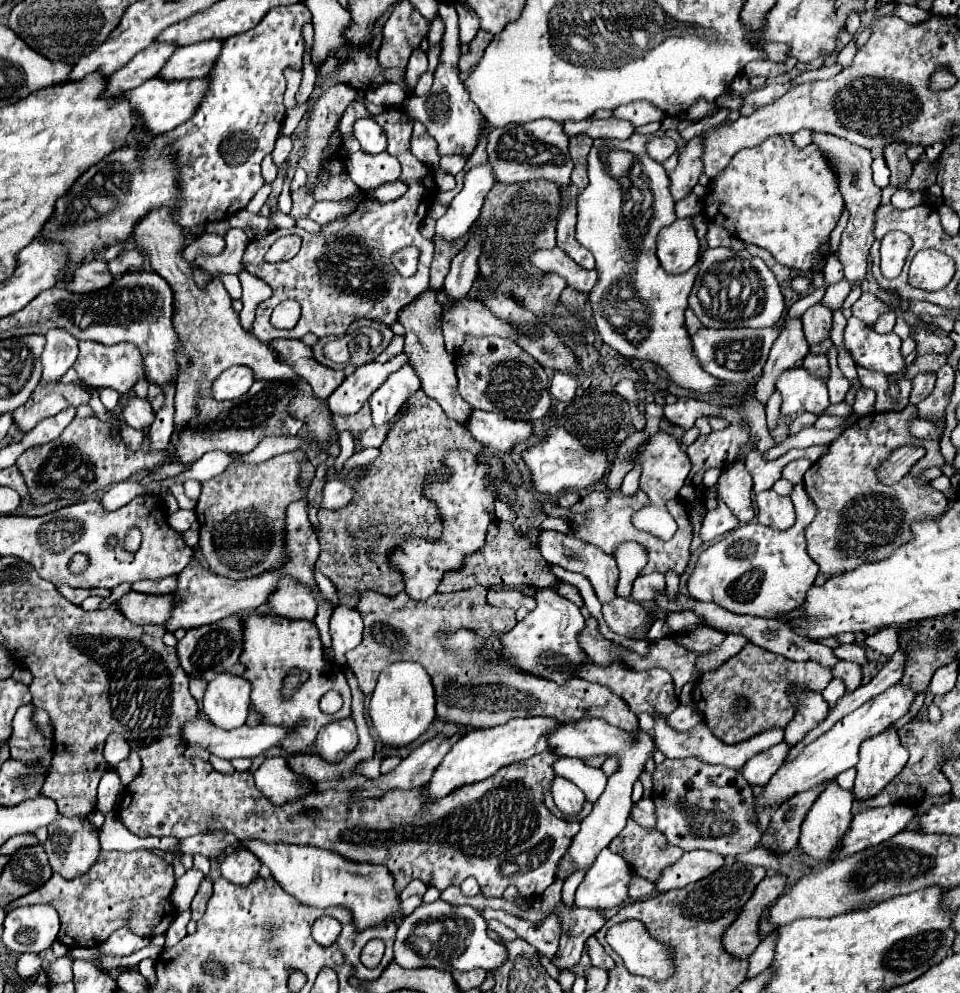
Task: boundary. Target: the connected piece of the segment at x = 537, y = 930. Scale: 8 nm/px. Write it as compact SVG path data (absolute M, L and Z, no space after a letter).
M485 909L480 911L480 914L487 922L491 919L498 919L504 925L508 925L510 929L514 929L520 935L520 939L528 941L544 957L548 957L548 959L554 957L554 951L558 949L558 939L560 939L560 925L558 925L556 915L550 915L540 925L532 925L532 923L522 921L522 919L518 919L518 917L502 910Z

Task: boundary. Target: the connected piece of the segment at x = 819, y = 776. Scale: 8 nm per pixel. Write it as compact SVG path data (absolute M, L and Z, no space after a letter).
M898 683L898 685L892 685L890 689L886 689L886 693L880 693L878 697L866 701L866 705L858 707L854 713L848 713L846 717L842 717L830 731L820 735L810 745L806 745L794 761L782 765L772 775L772 779L762 787L762 793L754 799L754 811L750 813L750 821L758 823L758 813L762 809L778 807L784 801L788 801L790 797L794 797L796 793L808 791L808 789L816 787L818 783L830 781L830 779L838 777L842 771L854 767L858 763L858 747L868 737L874 737L874 735L882 733L884 729L894 725L900 717L904 717L910 711L912 701L914 701L914 693L910 693L910 689L906 689L904 685Z

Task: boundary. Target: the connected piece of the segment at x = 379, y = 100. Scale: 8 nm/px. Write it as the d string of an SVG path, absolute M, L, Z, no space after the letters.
M386 83L386 85L366 93L366 99L376 105L402 105L404 97L406 97L406 93L394 83Z

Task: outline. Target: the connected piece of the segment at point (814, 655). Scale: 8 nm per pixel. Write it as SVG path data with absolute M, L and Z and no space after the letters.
M666 595L658 597L656 599L656 605L668 609L668 611L680 611L680 609L692 609L696 611L700 617L704 617L712 627L718 627L718 629L726 629L728 633L736 633L736 635L744 635L748 637L750 641L754 641L756 645L760 645L762 649L768 649L772 653L778 653L790 661L818 661L822 667L826 669L832 669L840 659L834 655L834 651L826 645L810 645L808 641L798 641L798 635L788 627L788 623L784 619L764 619L764 617L752 617L752 615L736 615L736 613L730 613L726 609L722 609L720 605L714 605L714 603L698 603L686 595L680 595L676 601L668 601Z

